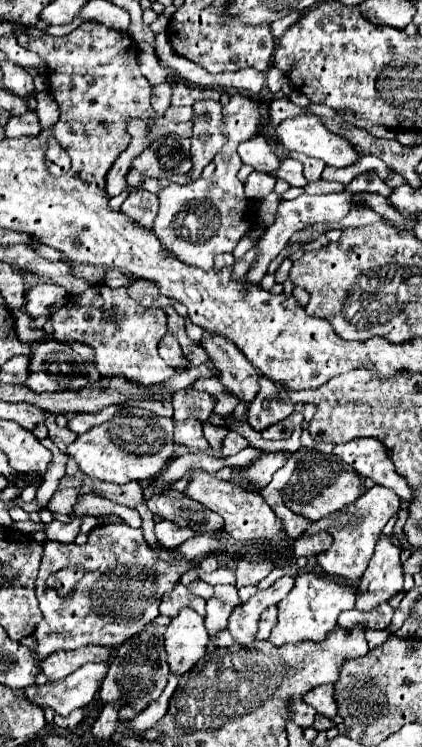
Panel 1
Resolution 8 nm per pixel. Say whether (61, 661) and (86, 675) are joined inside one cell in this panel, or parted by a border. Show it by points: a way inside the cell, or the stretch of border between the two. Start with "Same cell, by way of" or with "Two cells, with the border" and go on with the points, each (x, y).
Two cells, with the border (49, 681), (62, 680), (88, 663), (109, 663)

